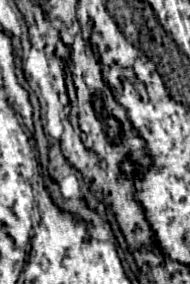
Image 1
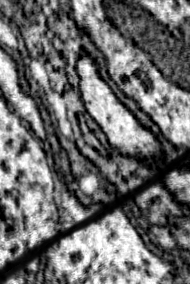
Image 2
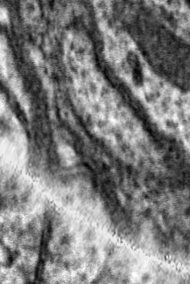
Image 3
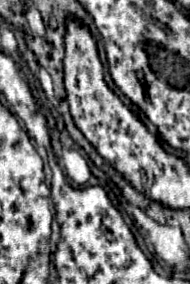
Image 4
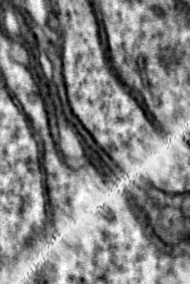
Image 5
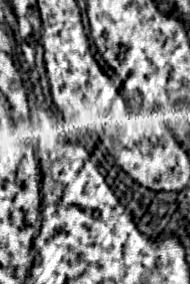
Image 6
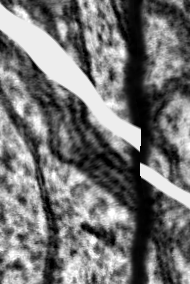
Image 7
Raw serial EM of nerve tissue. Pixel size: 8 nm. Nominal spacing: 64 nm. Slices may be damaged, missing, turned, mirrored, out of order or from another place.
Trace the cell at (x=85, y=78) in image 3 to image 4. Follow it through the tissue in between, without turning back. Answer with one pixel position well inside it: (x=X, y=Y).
(x=122, y=139)

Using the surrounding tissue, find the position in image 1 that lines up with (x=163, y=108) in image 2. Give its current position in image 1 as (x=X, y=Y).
(x=158, y=120)

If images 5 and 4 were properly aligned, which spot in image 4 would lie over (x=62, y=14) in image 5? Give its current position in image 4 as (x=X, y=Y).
(x=59, y=29)

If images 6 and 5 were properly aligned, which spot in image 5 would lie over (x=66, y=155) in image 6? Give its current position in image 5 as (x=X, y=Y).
(x=71, y=167)

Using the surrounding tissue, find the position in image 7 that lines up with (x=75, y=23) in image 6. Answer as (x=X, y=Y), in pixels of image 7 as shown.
(x=113, y=26)

